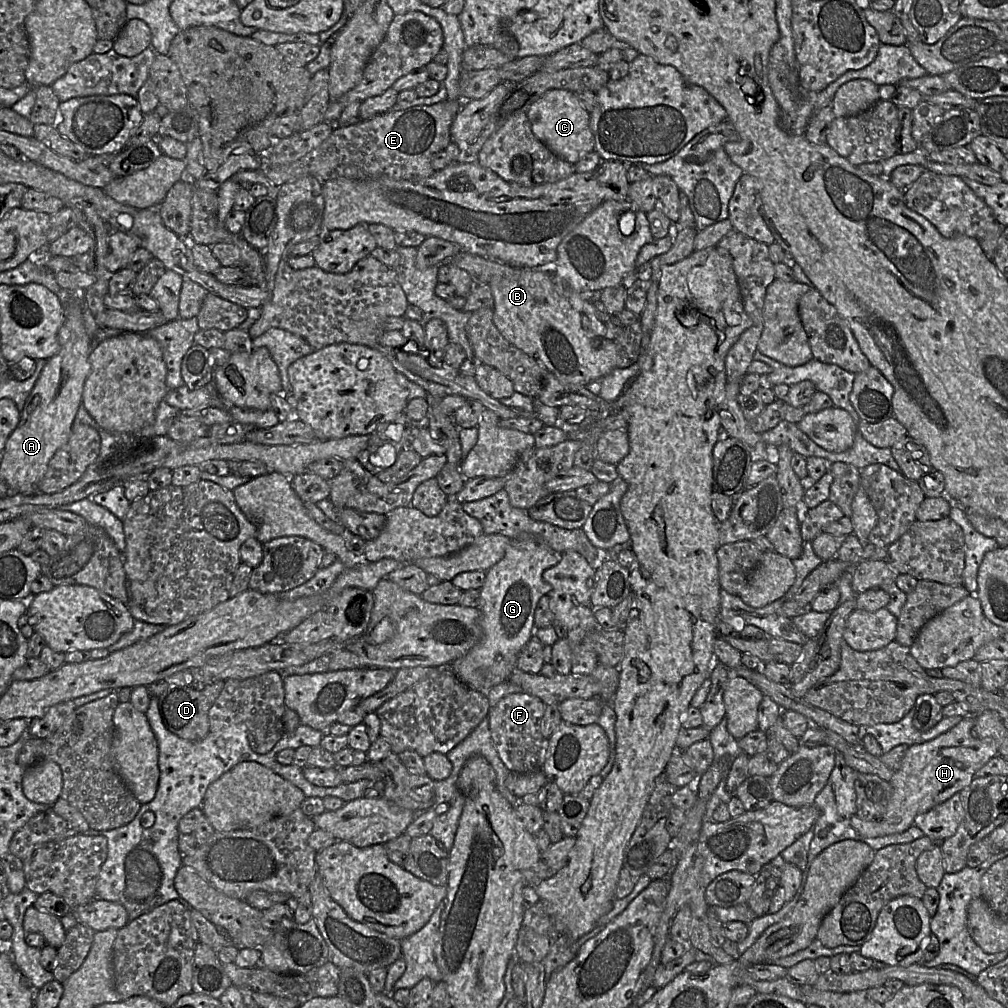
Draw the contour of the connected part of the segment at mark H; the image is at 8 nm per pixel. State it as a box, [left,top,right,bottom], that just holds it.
[850,714,998,838]

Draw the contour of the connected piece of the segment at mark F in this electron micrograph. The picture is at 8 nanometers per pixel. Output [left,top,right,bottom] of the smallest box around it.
[487,693,548,773]

